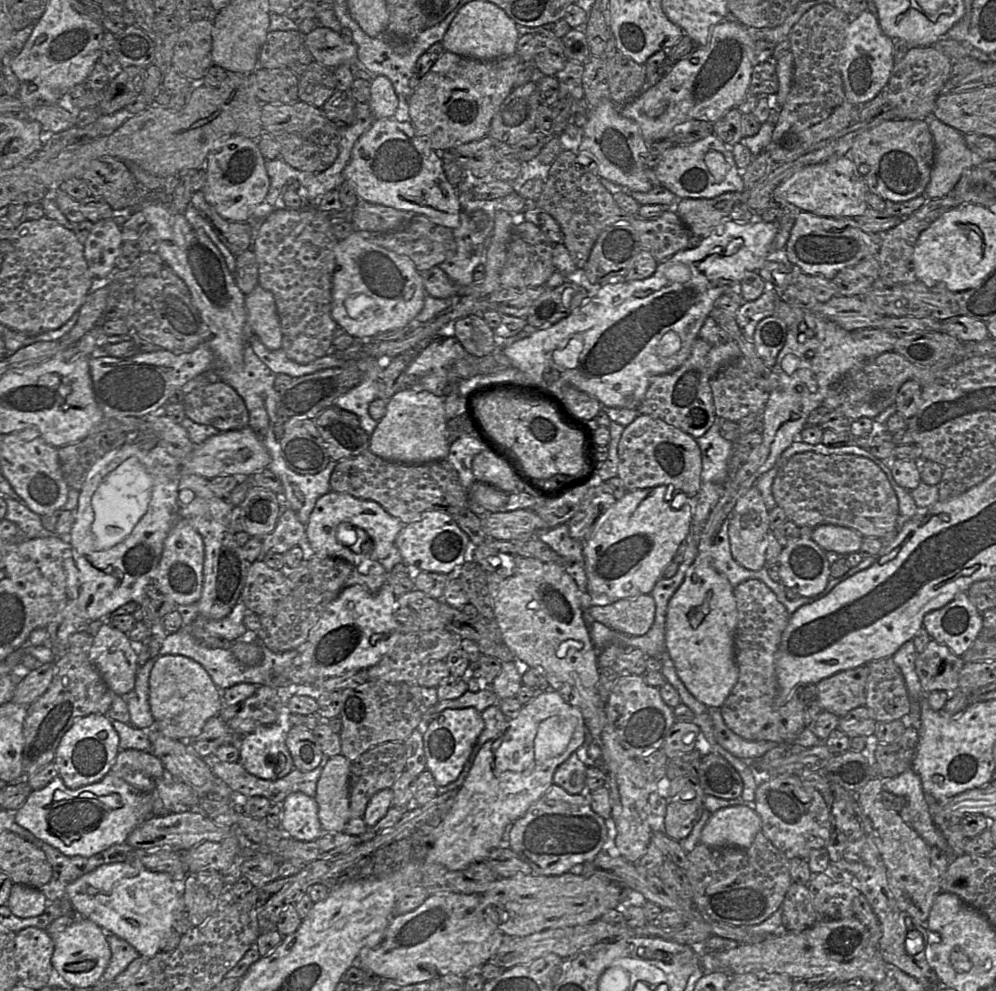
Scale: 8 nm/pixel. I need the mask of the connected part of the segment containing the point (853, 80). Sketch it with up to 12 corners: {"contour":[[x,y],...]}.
{"contour":[[868,9],[850,17],[839,57],[845,95],[884,90],[894,39]]}

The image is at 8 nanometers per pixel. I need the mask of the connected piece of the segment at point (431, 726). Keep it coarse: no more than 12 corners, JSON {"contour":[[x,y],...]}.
{"contour":[[472,707],[446,709],[423,733],[438,787],[459,777],[483,729]]}

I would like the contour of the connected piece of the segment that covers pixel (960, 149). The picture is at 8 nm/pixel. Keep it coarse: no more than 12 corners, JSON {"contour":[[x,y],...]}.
{"contour":[[933,116],[935,146],[924,196],[948,195],[976,163],[964,134]]}

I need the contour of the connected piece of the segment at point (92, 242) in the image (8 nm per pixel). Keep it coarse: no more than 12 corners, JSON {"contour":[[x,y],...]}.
{"contour":[[112,218],[94,223],[84,256],[95,281],[115,271],[121,226]]}

